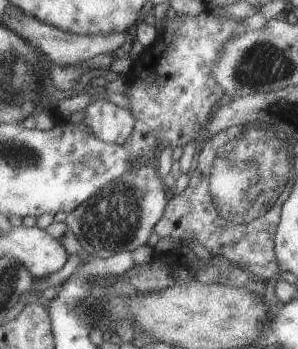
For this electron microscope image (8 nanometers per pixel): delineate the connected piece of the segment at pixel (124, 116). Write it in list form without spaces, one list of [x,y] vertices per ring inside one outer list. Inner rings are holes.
[[[106,94],[93,100],[87,108],[83,108],[85,119],[83,124],[99,138],[109,143],[123,145],[133,134],[135,118],[129,110],[120,108],[107,100]]]

